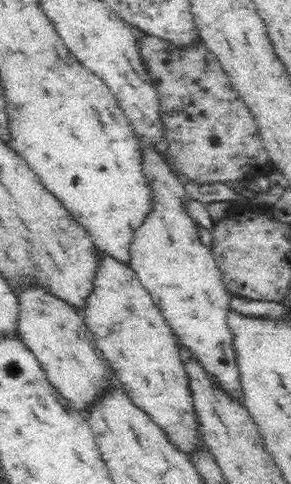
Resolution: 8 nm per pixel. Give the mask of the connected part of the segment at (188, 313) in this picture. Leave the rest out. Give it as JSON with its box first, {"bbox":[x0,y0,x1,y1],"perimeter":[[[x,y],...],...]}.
{"bbox":[128,131,241,401],"perimeter":[[[136,131],[135,139],[139,143],[141,173],[149,187],[149,212],[134,230],[128,262],[145,288],[149,288],[153,300],[157,300],[157,308],[161,308],[169,326],[179,334],[181,346],[185,344],[190,348],[221,386],[241,401],[231,331],[225,316],[230,308],[230,296],[223,273],[216,264],[212,248],[201,241],[201,226],[188,211],[188,202],[192,199],[163,159],[163,152]]]}

